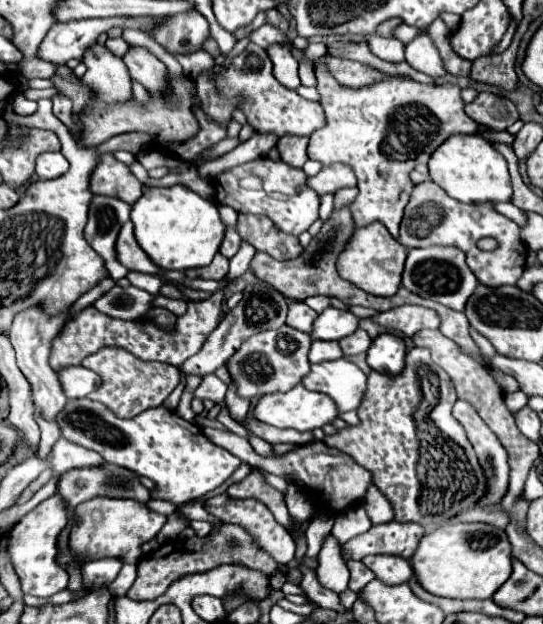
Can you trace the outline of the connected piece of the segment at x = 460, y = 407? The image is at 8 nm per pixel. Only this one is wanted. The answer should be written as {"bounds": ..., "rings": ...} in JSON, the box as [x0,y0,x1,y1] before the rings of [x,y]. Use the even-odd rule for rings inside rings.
{"bounds":[453,400,509,506],"rings":[[[457,400],[453,406],[453,416],[463,424],[467,438],[473,444],[477,458],[483,464],[483,470],[487,472],[487,484],[491,492],[487,494],[487,502],[483,500],[483,504],[479,506],[485,506],[489,502],[499,502],[507,492],[509,484],[509,462],[503,444],[489,430],[489,426],[481,420],[477,410],[469,402]]]}

